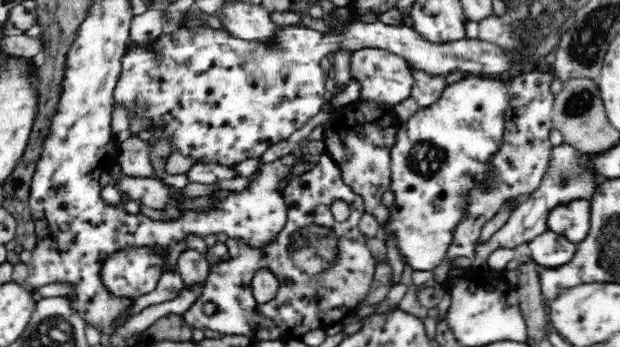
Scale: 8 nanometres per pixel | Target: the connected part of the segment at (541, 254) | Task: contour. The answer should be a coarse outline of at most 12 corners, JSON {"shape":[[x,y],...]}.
{"shape":[[547,229],[528,241],[539,266],[573,259],[577,244]]}

